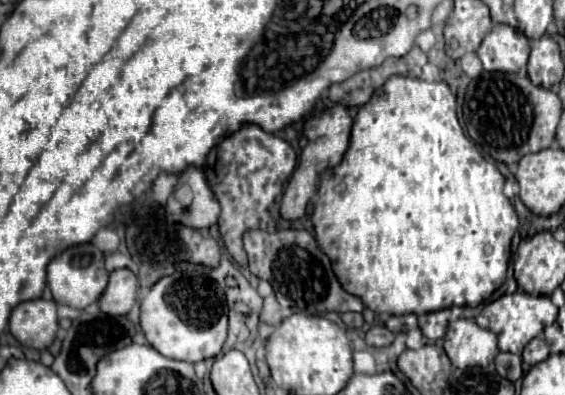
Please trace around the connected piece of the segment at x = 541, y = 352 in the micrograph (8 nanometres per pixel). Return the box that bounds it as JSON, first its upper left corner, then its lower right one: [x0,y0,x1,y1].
[523,339,549,365]

